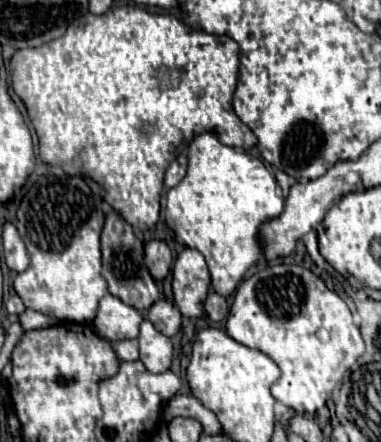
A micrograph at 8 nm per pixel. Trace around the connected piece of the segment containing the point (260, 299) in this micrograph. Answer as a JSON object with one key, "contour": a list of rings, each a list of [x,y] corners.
{"contour":[[[267,265],[245,279],[235,291],[225,329],[241,345],[263,351],[279,365],[281,377],[271,393],[299,415],[315,415],[365,351],[347,303],[301,265]]]}

